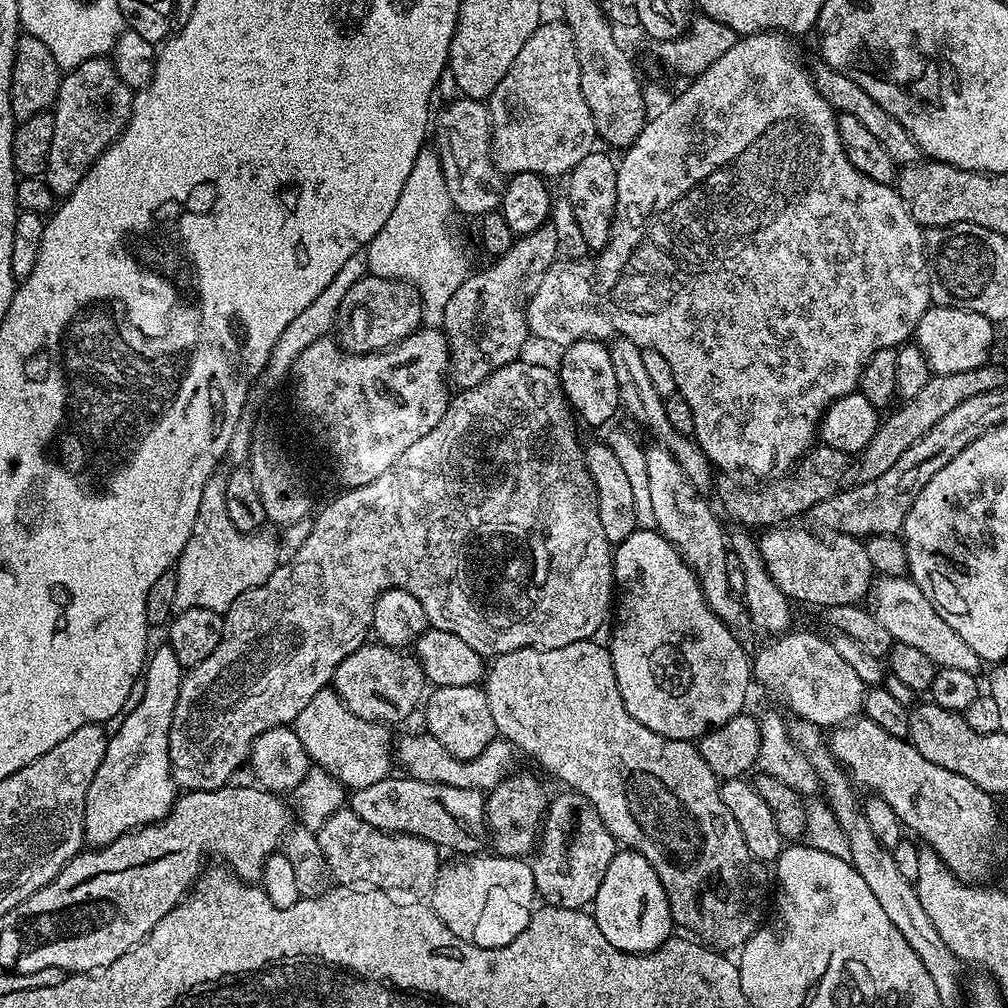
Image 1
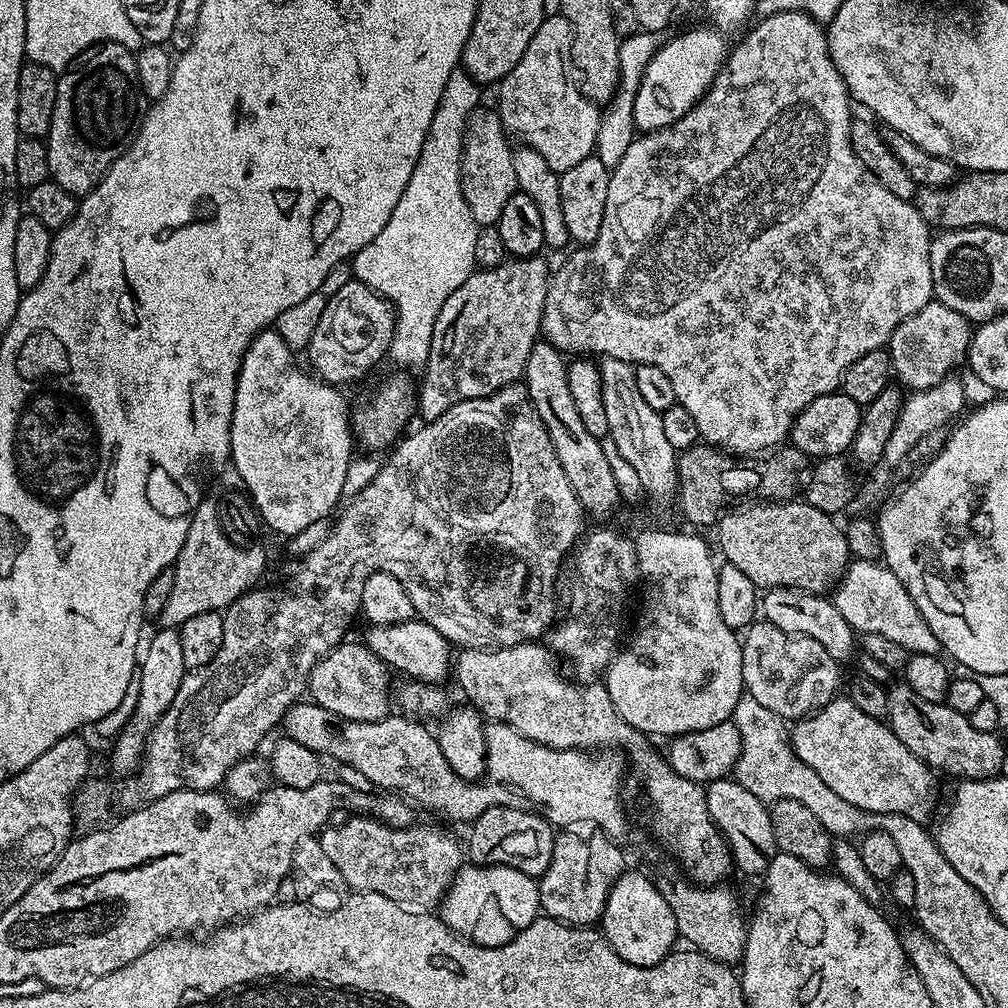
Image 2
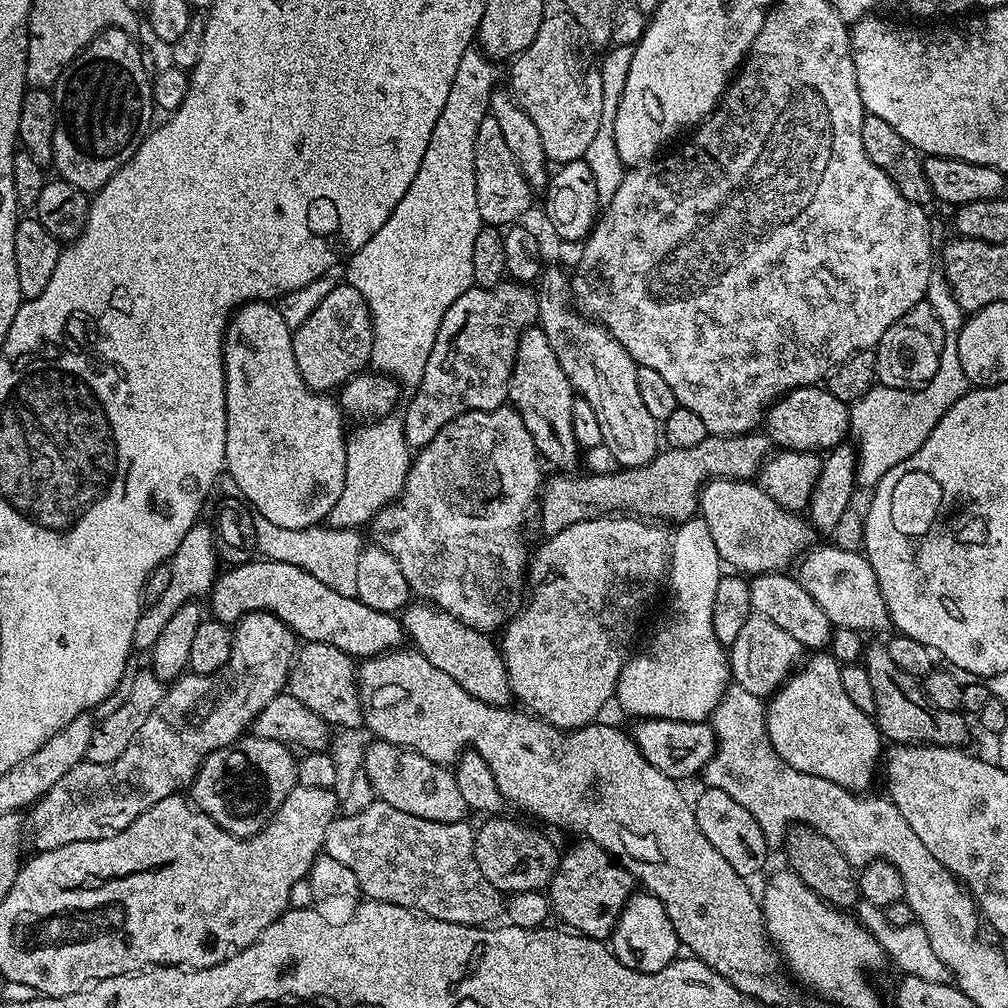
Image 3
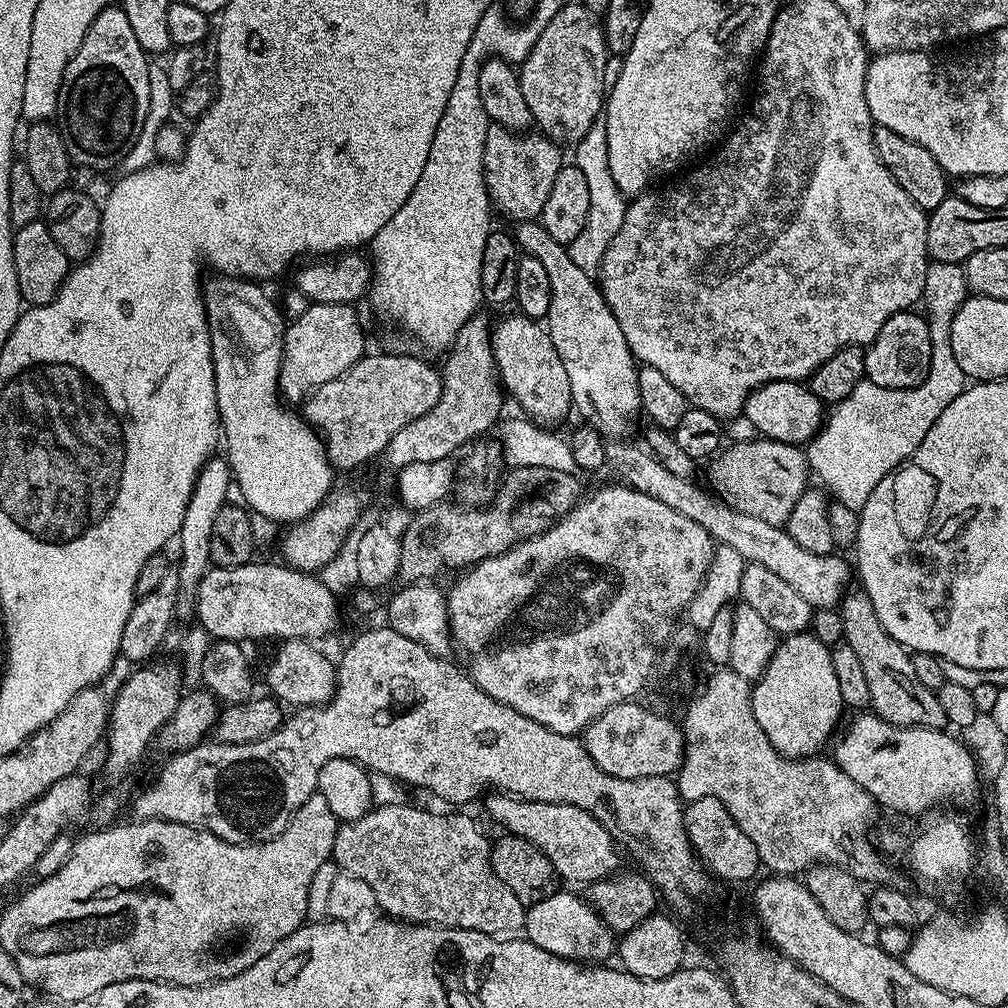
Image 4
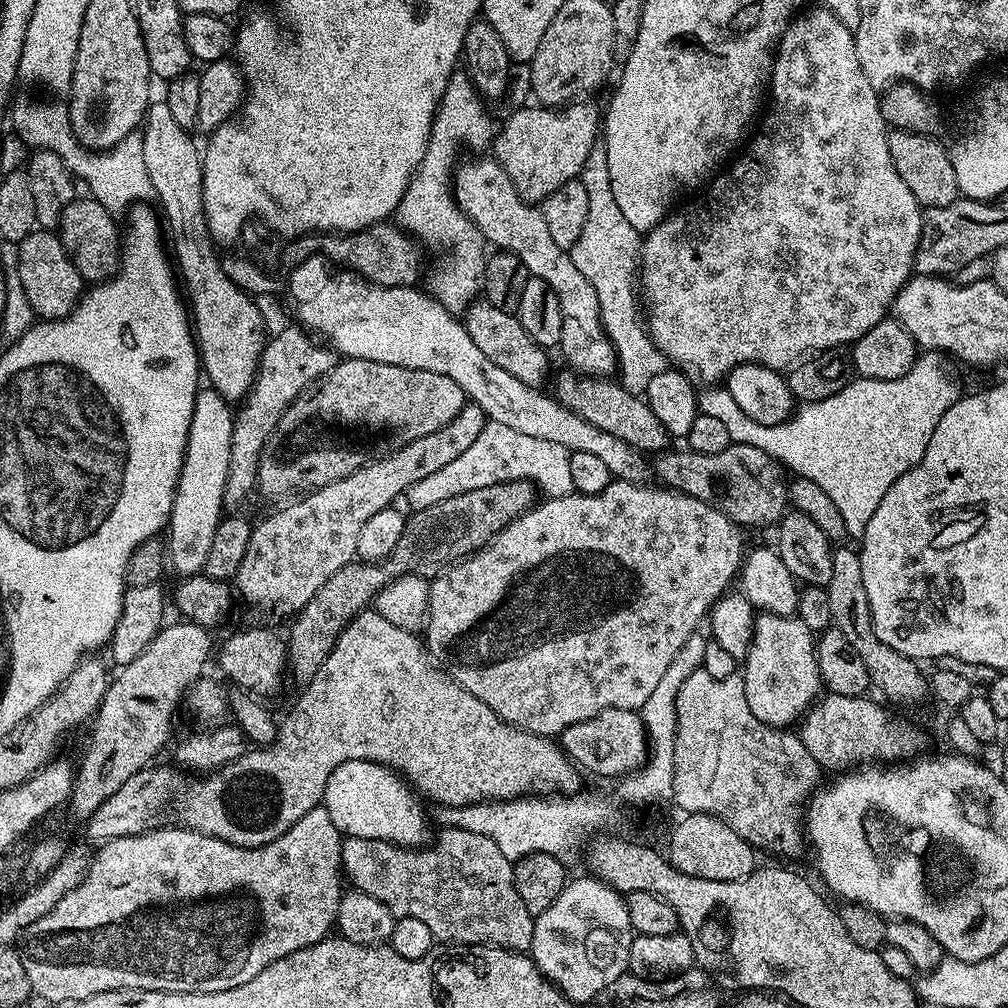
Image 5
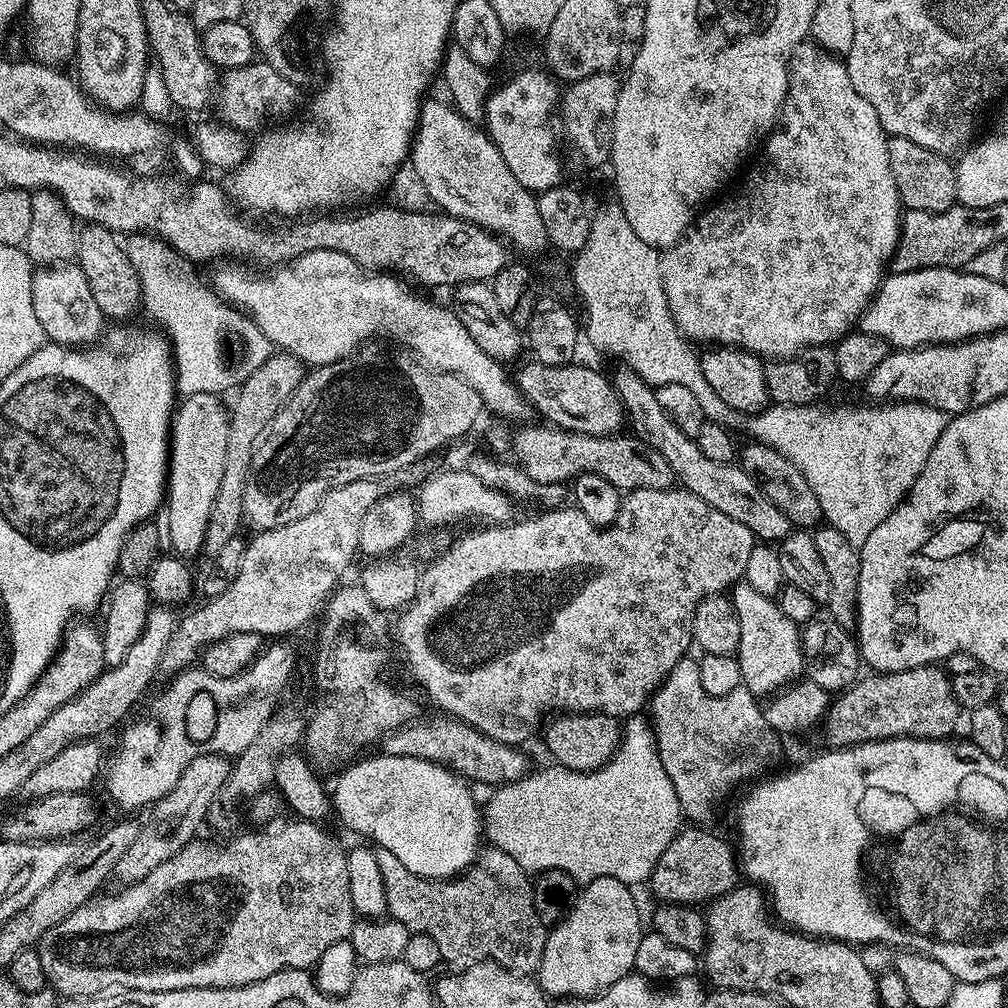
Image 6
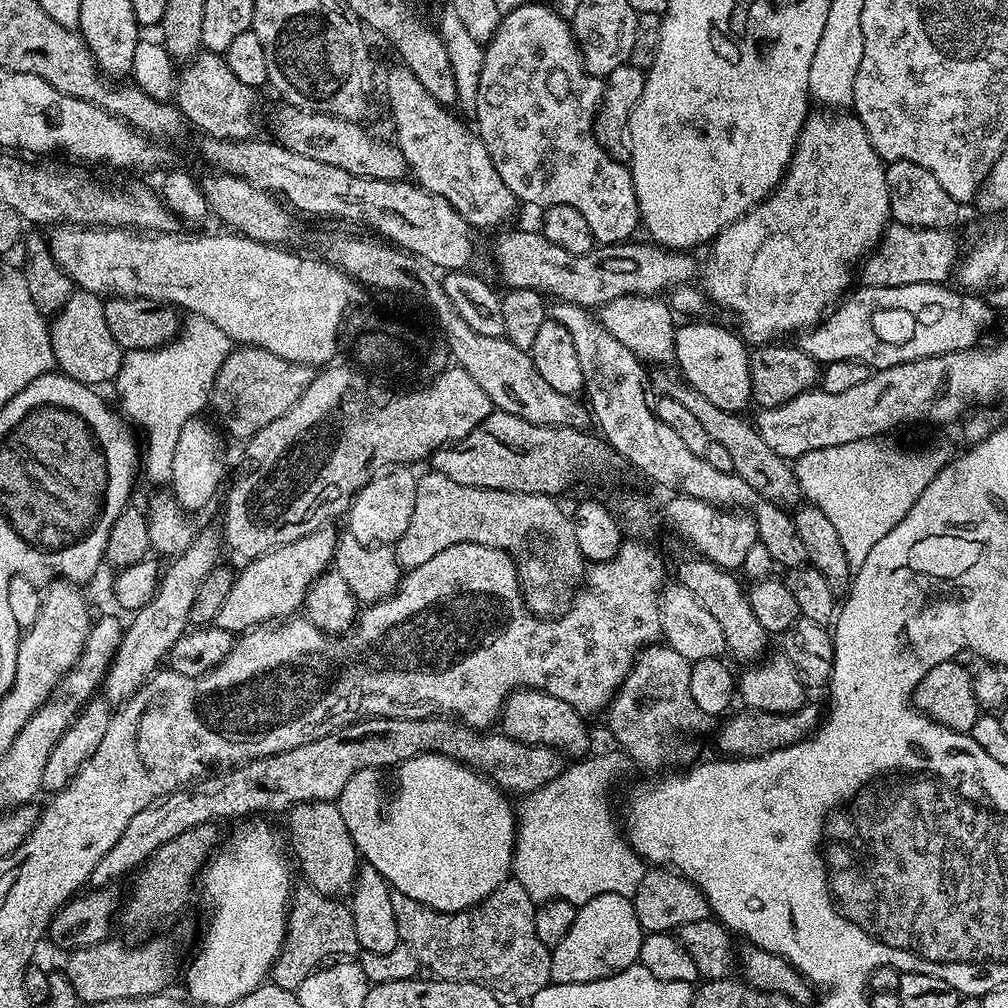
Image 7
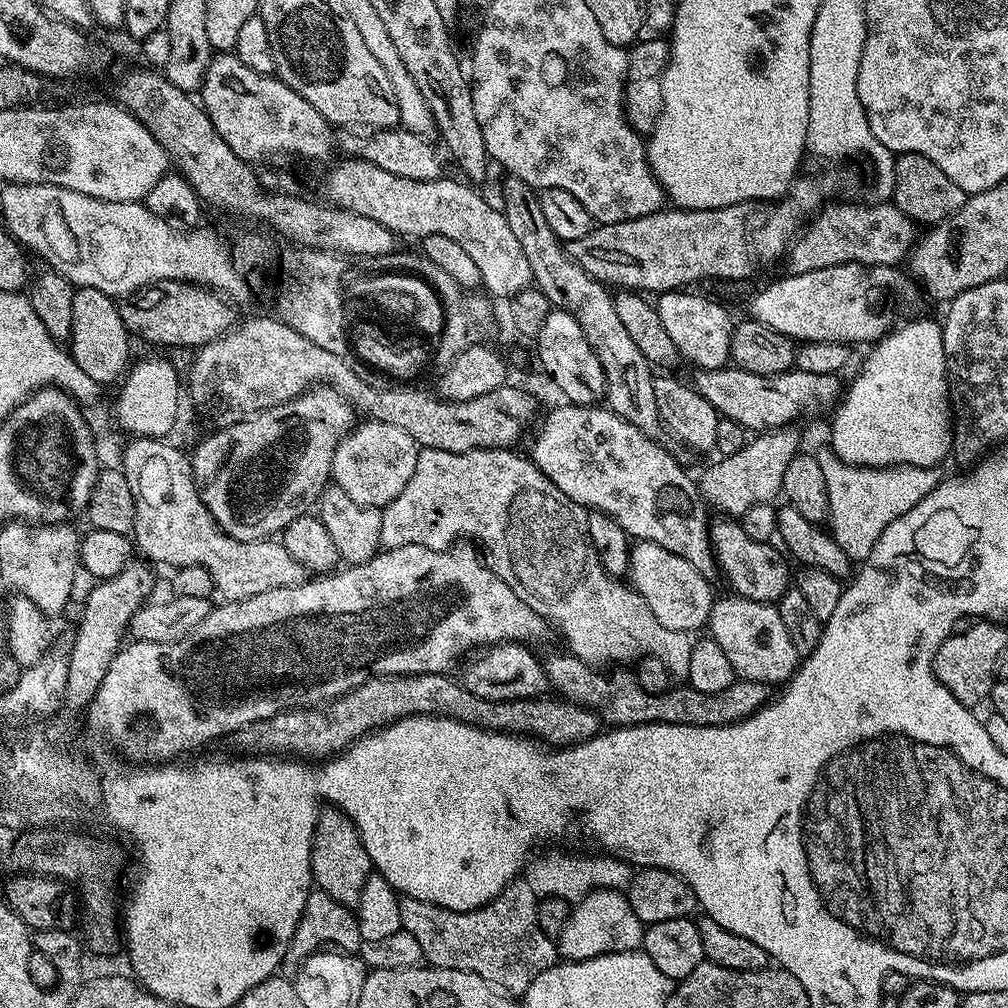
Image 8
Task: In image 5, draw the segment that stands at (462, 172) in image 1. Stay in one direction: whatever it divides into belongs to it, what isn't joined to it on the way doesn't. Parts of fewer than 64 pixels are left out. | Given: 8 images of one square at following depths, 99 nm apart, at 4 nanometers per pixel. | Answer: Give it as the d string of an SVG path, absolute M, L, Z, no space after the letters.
M581 98L571 104L563 105L562 110L557 110L552 106L531 106L517 107L509 111L508 121L504 125L499 125L498 131L494 136L494 159L500 163L502 170L510 174L510 182L518 190L522 199L529 202L542 202L562 182L575 180L579 177L581 170L584 169L586 154L597 147L598 133L602 128L602 108L596 104L591 104L591 99Z

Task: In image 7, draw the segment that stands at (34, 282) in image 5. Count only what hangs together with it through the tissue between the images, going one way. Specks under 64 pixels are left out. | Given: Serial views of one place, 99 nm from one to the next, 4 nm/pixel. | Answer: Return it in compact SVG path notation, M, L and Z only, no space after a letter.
M73 291L72 297L55 313L56 321L53 319L50 324L55 367L63 375L89 386L115 381L119 374L122 349L107 325L104 303L95 292Z

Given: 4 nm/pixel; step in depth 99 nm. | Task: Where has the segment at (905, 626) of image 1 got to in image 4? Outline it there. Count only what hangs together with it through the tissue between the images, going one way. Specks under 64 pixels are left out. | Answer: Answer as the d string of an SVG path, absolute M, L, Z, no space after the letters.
M612 438L604 445L607 467L616 471L615 479L629 488L642 494L650 494L650 498L658 498L658 502L666 502L678 514L686 514L693 522L698 522L702 530L712 535L717 545L732 546L749 564L760 563L771 573L778 574L799 595L804 598L813 610L817 608L836 608L849 591L848 579L853 579L854 572L840 554L822 556L810 554L810 550L802 550L794 538L790 538L787 527L770 526L770 522L762 522L762 518L754 518L745 512L739 512L731 504L700 489L687 475L679 476L666 470L662 462L639 444L631 444L628 438Z

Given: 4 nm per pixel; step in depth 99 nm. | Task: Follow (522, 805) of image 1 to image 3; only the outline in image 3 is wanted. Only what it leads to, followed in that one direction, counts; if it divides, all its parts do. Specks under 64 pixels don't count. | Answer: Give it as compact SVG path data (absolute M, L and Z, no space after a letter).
M491 817L481 829L477 829L475 862L478 868L502 894L516 895L547 889L560 864L560 850L542 833L506 817Z

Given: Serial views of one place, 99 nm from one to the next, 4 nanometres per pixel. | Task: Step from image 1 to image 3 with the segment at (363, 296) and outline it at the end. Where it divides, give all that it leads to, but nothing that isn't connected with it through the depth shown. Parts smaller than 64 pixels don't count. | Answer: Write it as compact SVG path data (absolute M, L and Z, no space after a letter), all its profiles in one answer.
M340 282L330 290L330 294L304 322L292 333L294 342L294 362L298 362L302 378L308 388L325 394L339 389L357 375L372 359L372 311L366 306L362 294L354 290L347 282Z

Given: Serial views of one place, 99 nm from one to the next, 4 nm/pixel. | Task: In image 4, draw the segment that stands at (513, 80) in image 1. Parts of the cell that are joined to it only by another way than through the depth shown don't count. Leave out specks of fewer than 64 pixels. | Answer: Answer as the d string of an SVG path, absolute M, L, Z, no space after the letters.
M582 2L563 4L550 18L550 26L538 34L534 50L530 50L518 71L535 127L549 140L572 146L597 127L606 103L604 75L609 55L597 13Z

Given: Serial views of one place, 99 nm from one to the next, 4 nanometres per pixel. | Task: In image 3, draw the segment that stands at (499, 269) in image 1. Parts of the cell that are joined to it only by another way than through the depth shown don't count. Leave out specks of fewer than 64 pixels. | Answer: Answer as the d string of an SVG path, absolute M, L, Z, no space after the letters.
M501 282L495 284L493 288L477 288L475 286L468 288L466 294L462 294L462 298L458 298L458 302L454 302L454 306L450 306L450 310L446 310L446 314L442 318L442 326L438 326L438 338L434 338L432 349L428 351L426 358L426 370L420 374L420 382L415 385L412 401L408 404L408 409L402 412L404 418L404 437L408 443L409 449L419 450L425 448L436 434L454 418L458 418L464 412L489 412L495 408L505 407L508 400L508 383L512 377L514 370L514 358L518 354L518 342L520 336L527 328L533 327L537 323L540 311L538 310L538 295L529 285L523 282Z

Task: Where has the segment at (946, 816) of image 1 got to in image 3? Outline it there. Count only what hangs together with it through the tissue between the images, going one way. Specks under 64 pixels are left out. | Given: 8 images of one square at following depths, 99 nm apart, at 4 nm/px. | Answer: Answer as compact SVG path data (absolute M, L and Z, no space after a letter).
M820 650L809 655L799 665L798 670L793 672L767 701L768 737L774 750L787 764L794 766L794 770L802 770L802 774L814 774L818 778L826 778L826 782L834 782L846 790L864 794L875 782L876 772L878 776L886 744L875 719L869 713L858 710L858 706L850 702L846 690L842 690L841 667L831 651Z

